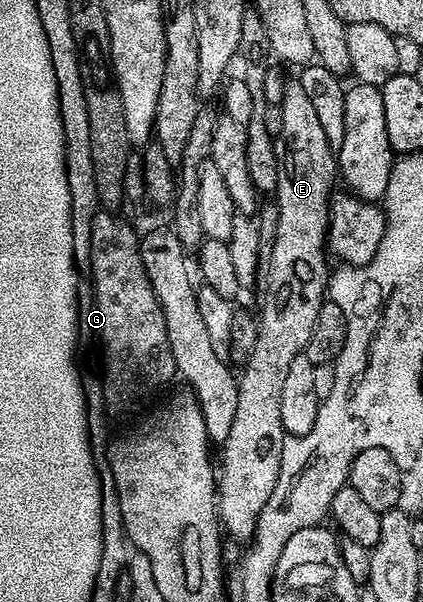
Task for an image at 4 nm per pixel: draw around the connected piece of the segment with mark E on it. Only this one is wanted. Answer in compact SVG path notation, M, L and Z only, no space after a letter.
M300 84L284 87L279 110L281 126L285 129L285 154L283 150L277 171L277 235L273 238L273 251L269 254L269 279L265 282L261 323L257 326L257 339L249 350L249 359L241 370L241 376L239 374L238 404L227 440L220 447L221 462L219 458L219 477L216 479L219 521L224 533L241 544L248 543L257 533L261 514L274 501L273 493L279 490L281 453L287 441L279 416L279 395L283 393L283 379L287 377L287 368L291 368L291 360L302 357L307 340L311 340L311 328L315 328L315 316L319 316L319 308L326 301L327 283L331 277L330 267L325 267L325 254L331 217L329 193L333 190L333 178L335 182L339 174L335 150L327 144L327 136L323 128L319 128L315 110Z

